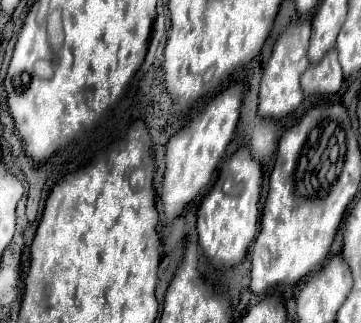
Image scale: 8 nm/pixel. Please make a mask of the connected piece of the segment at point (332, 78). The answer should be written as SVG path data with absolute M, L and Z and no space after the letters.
M331 49L319 63L309 65L309 69L301 77L301 87L307 95L337 93L341 89L341 83L343 83L343 73L335 49Z

